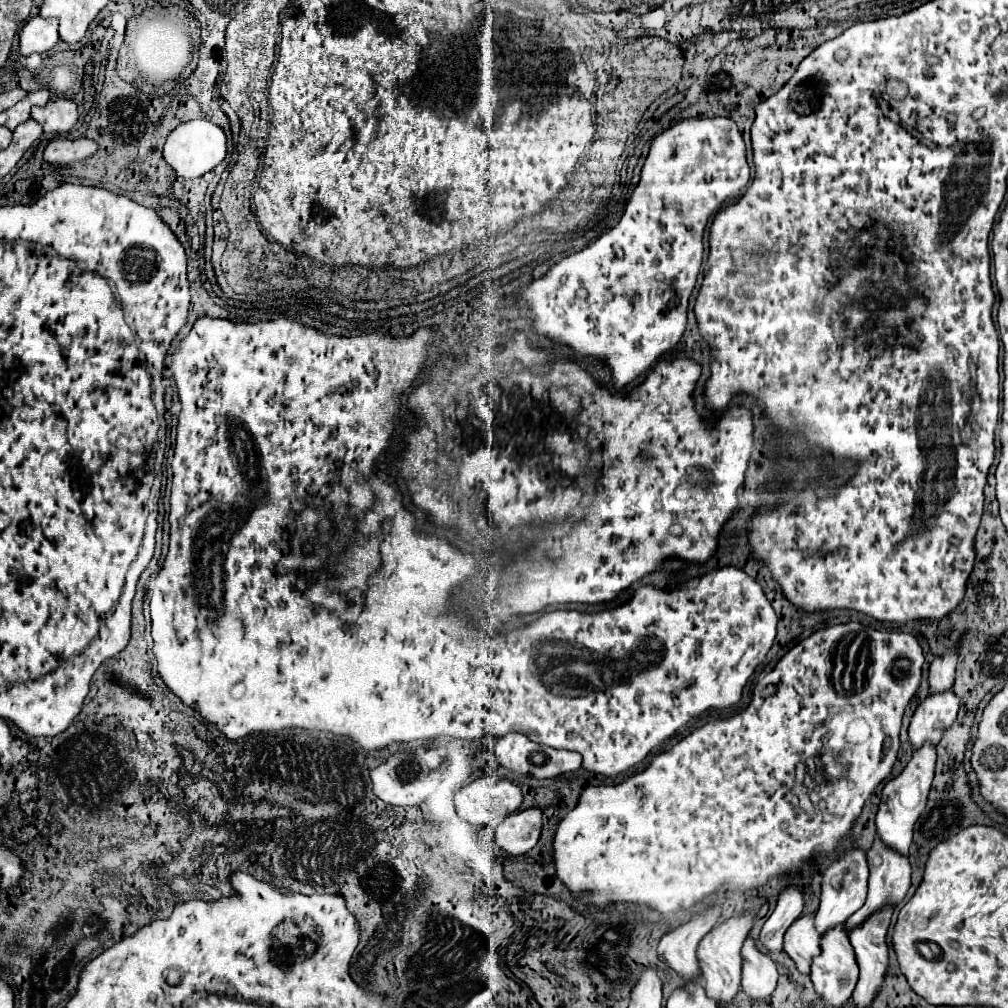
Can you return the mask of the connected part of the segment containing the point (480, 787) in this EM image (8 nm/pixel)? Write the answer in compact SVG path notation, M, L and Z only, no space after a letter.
M484 775L462 787L456 795L458 815L472 825L486 825L494 819L504 819L516 813L522 805L522 791L502 777Z

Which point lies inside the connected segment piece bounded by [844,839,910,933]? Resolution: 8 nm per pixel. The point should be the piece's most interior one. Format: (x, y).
(889, 882)

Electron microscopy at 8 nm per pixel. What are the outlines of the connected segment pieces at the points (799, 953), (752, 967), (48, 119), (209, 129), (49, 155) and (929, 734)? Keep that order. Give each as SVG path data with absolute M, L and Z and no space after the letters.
M802 915L786 931L786 953L796 963L798 973L810 975L814 955L822 953L820 939L822 935L814 927L814 915Z
M746 939L744 949L742 949L742 991L750 999L768 999L778 981L778 971L774 961L764 955L752 939Z
M56 99L50 101L46 107L34 107L32 119L38 121L44 133L50 135L64 135L68 133L78 121L78 107L72 99Z
M192 119L182 125L178 125L166 139L164 145L164 159L168 165L174 167L174 171L184 179L196 179L204 173L212 171L216 165L220 165L226 159L228 145L224 129L208 119Z
M86 137L80 139L52 139L44 149L44 161L52 165L68 165L74 161L84 161L98 151L98 143Z
M954 691L936 693L922 701L910 721L908 737L914 749L920 749L924 743L938 745L944 731L956 721L958 713L958 697Z

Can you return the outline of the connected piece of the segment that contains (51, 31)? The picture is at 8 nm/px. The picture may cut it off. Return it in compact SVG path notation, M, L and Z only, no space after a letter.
M32 17L24 29L20 31L20 53L46 53L60 41L58 35L58 21L56 19L44 19L44 17Z

